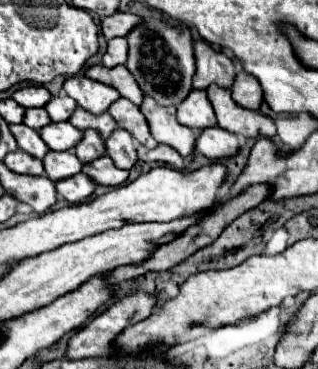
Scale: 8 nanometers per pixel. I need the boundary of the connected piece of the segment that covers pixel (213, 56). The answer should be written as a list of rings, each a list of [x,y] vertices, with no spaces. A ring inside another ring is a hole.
[[[206,41],[194,43],[194,57],[196,57],[196,73],[192,85],[196,89],[206,89],[212,83],[224,89],[232,87],[236,71],[232,67],[230,57],[226,57],[220,51],[214,51]]]

